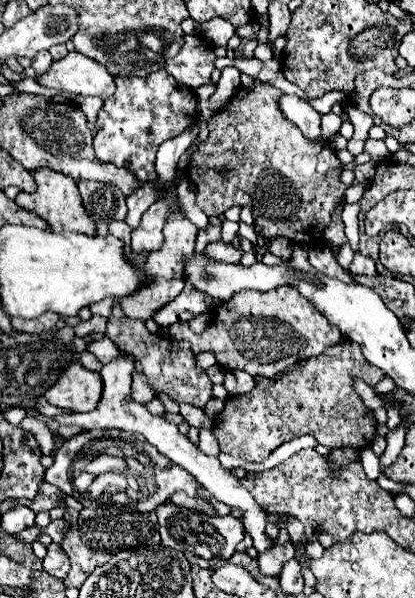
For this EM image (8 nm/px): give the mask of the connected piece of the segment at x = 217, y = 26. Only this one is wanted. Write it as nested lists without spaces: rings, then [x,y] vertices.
[[[214,17],[214,19],[202,23],[202,35],[212,45],[226,45],[228,39],[234,35],[234,27],[230,21],[226,21],[222,17]]]

